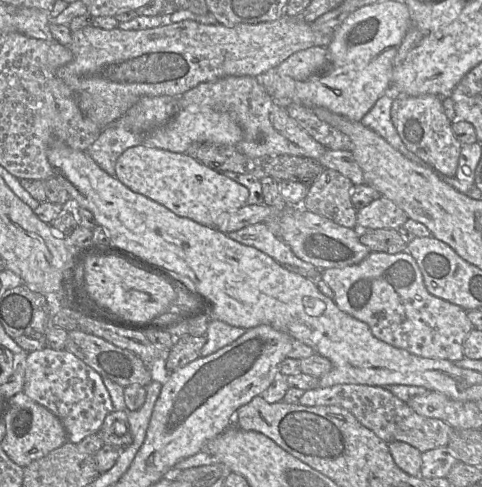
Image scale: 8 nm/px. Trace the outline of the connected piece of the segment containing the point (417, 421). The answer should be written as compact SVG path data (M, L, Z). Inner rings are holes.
M338 384L306 390L298 401L305 406L335 405L351 412L366 428L386 443L404 442L421 453L447 447L453 428L446 422L417 414L406 402L393 395L386 387L361 384Z

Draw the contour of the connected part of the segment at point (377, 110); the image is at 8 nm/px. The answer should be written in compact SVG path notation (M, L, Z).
M383 94L374 104L374 106L366 113L360 122L367 128L377 132L383 137L393 148L402 153L411 161L425 167L430 167L420 157L409 151L402 142L399 134L391 120L391 106L393 104L391 96Z

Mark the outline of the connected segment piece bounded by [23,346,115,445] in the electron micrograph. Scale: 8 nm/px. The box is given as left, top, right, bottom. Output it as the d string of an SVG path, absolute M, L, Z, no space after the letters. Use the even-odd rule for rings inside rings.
M46 346L29 352L26 357L23 391L60 419L67 432L67 440L76 445L87 436L98 433L105 417L115 410L102 376L67 349L54 350Z

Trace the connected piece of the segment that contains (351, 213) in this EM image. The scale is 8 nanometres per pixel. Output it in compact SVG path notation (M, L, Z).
M324 168L318 178L308 186L301 207L341 226L355 229L358 211L351 202L354 186L340 172Z

